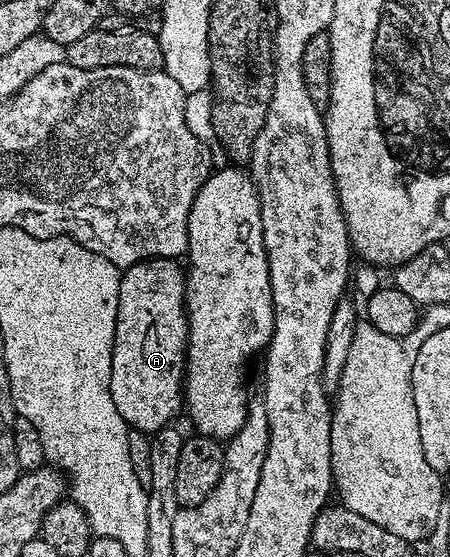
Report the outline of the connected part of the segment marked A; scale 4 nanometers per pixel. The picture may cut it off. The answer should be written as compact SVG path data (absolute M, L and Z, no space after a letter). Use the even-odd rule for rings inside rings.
M151 257L148 261L138 261L135 265L122 270L119 278L119 302L117 303L117 319L115 320L115 342L113 343L113 359L111 360L111 378L109 379L109 391L113 395L113 407L125 419L125 423L132 430L139 430L148 435L154 435L159 429L166 429L171 421L184 408L183 378L185 376L185 354L187 351L187 282L185 269L178 260L170 257Z

